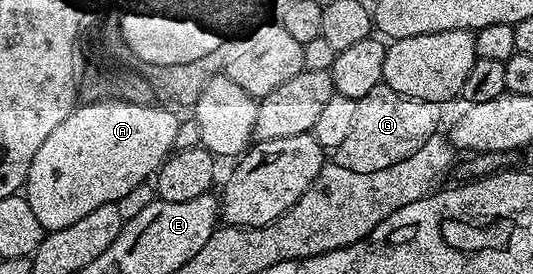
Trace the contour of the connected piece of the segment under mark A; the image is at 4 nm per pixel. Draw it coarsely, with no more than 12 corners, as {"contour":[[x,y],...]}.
{"contour":[[76,106],[29,165],[44,232],[118,203],[176,150],[180,116]]}

